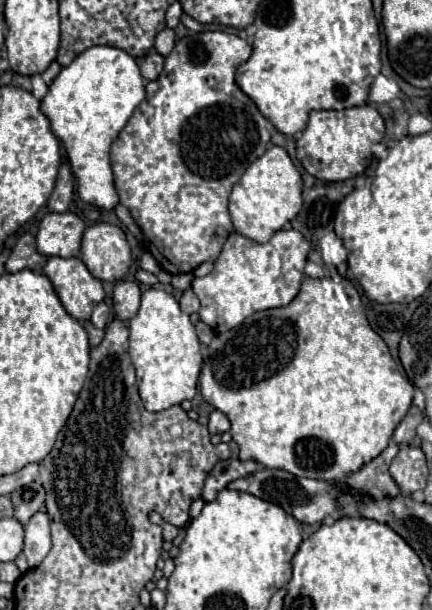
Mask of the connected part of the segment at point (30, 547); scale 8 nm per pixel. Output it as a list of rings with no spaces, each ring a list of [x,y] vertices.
[[[39,511],[31,517],[31,521],[25,527],[25,547],[23,555],[29,563],[29,567],[41,565],[41,561],[51,551],[51,535],[49,535],[49,517],[47,513]]]

